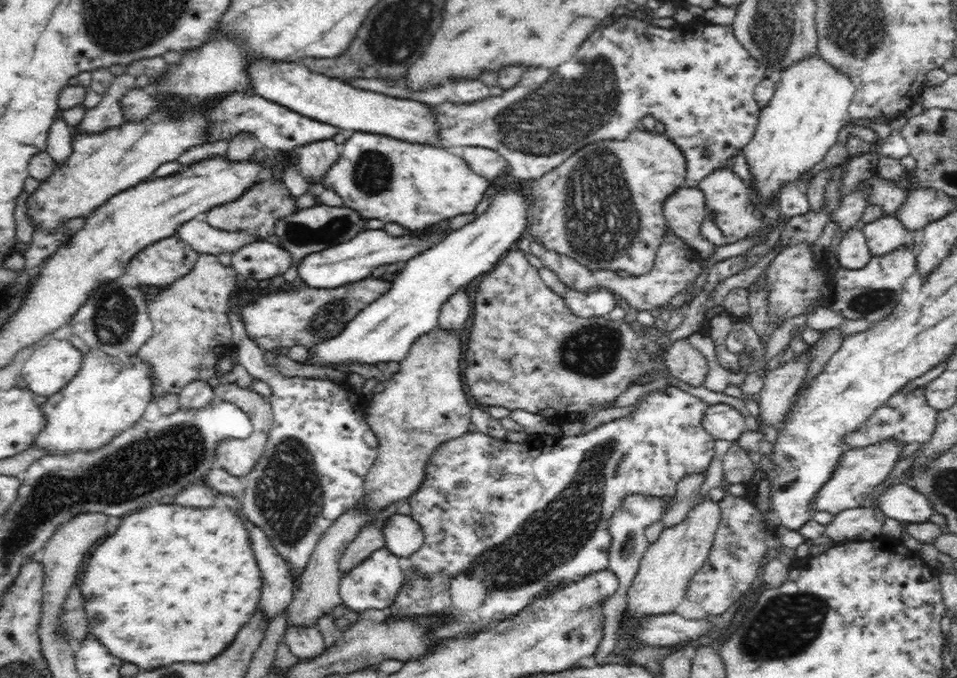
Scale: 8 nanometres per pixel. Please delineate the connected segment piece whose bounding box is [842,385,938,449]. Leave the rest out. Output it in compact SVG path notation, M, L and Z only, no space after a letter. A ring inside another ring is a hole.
M921 385L912 389L911 391L906 388L902 388L902 392L898 391L894 396L882 404L882 407L877 408L878 412L874 411L870 414L870 424L866 424L866 428L862 428L862 432L858 432L858 436L854 436L854 440L850 440L850 445L844 443L844 437L842 438L843 445L851 448L864 448L870 445L882 444L882 441L893 440L894 442L903 442L903 444L920 443L924 445L930 441L930 438L934 435L934 428L937 427L937 412L928 401L925 395L925 386Z

